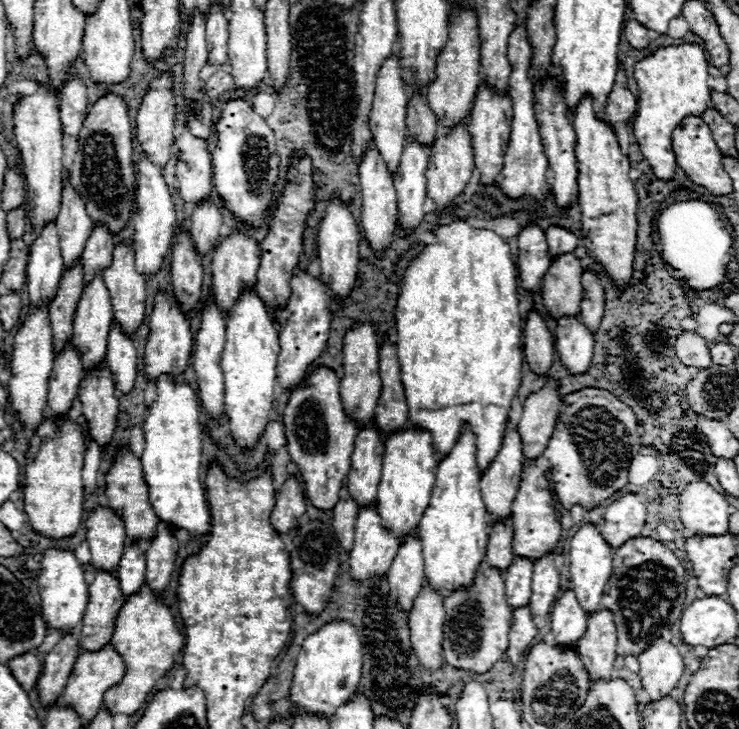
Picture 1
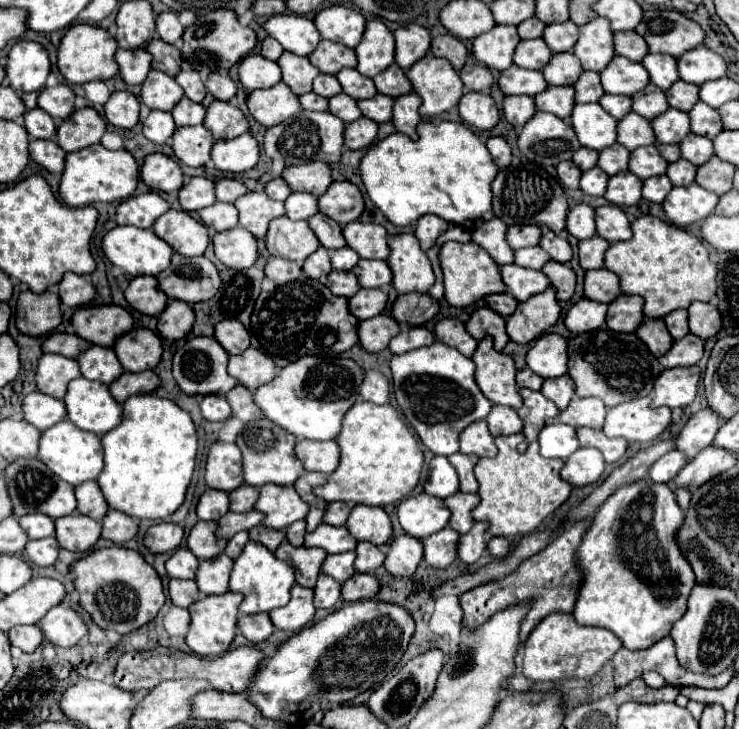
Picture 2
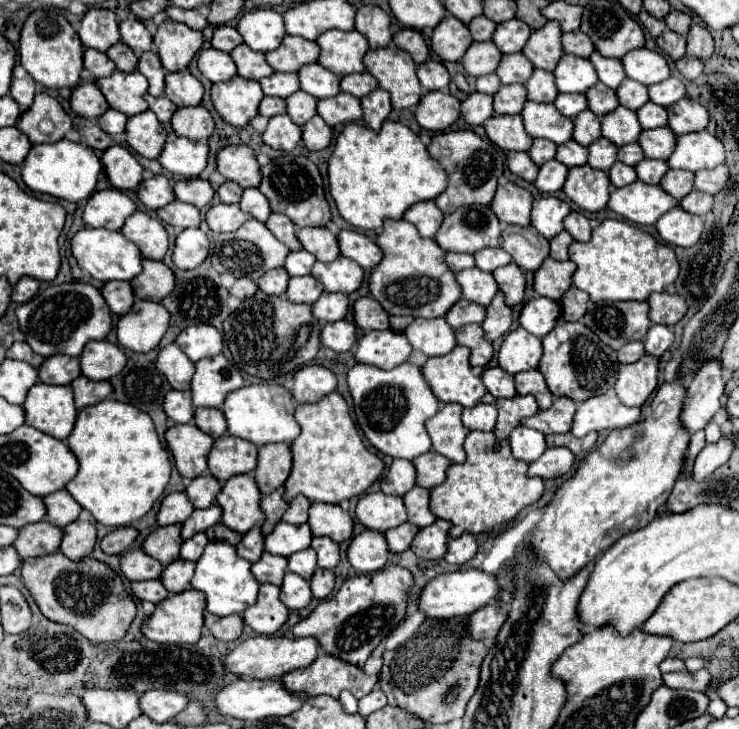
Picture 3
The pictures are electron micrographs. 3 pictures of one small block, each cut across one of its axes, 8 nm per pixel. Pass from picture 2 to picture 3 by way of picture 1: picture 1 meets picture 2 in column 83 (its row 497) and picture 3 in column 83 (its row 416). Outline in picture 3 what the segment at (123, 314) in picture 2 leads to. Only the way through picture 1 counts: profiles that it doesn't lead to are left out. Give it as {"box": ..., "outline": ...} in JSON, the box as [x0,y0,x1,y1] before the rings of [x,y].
{"box":[16,282,112,358],"outline":[[[70,282],[42,290],[30,302],[16,308],[16,318],[26,342],[36,350],[36,354],[46,358],[52,354],[80,356],[86,342],[104,340],[112,330],[112,312],[104,296],[92,284],[82,282]]]}

